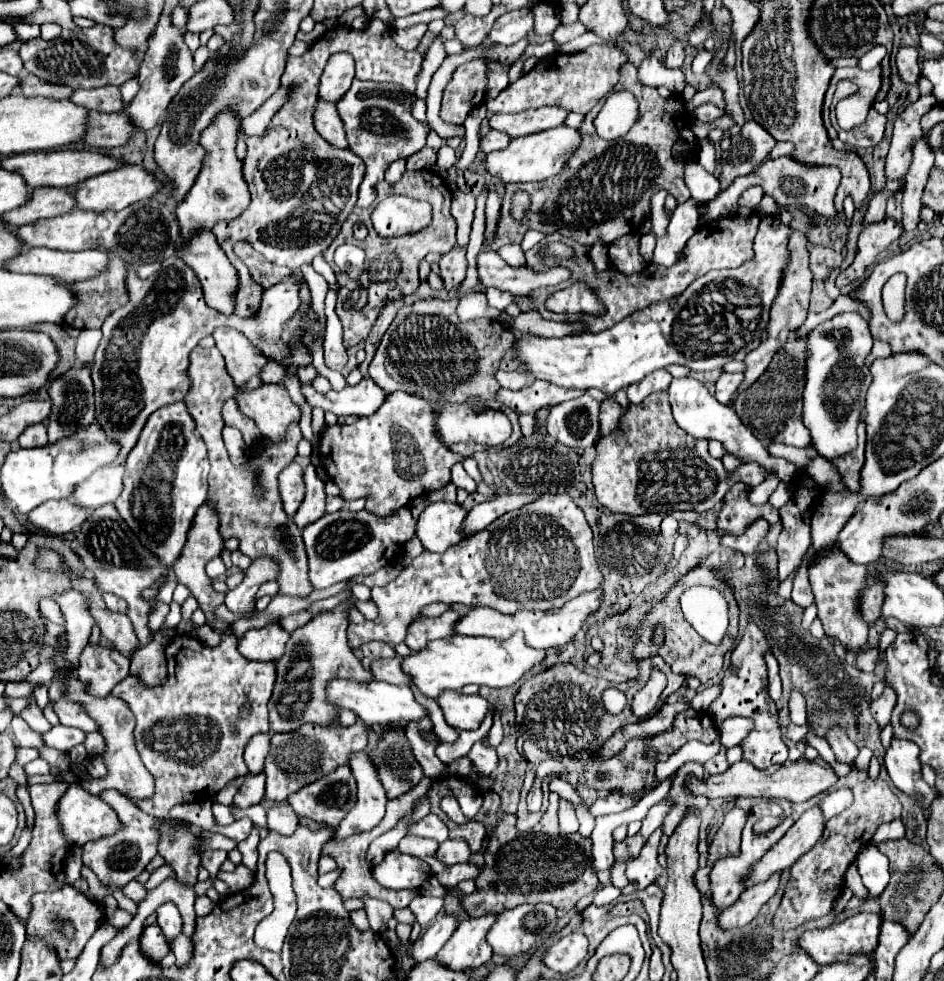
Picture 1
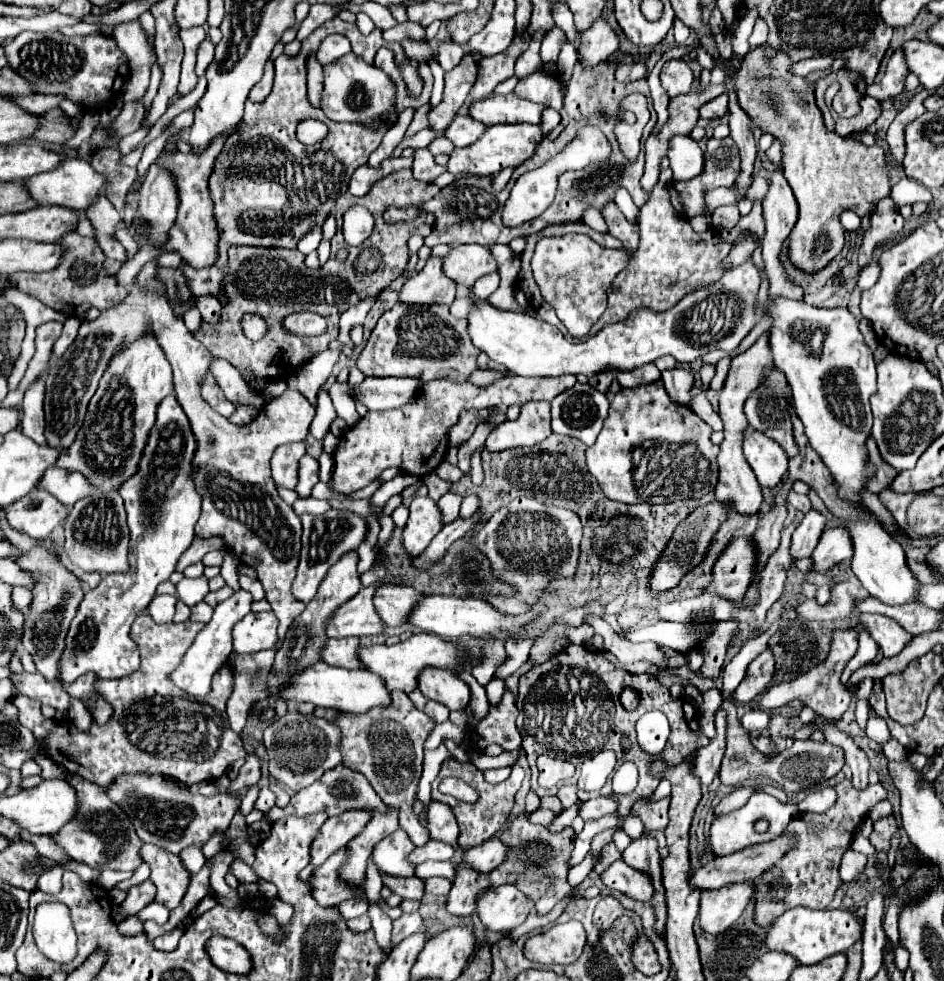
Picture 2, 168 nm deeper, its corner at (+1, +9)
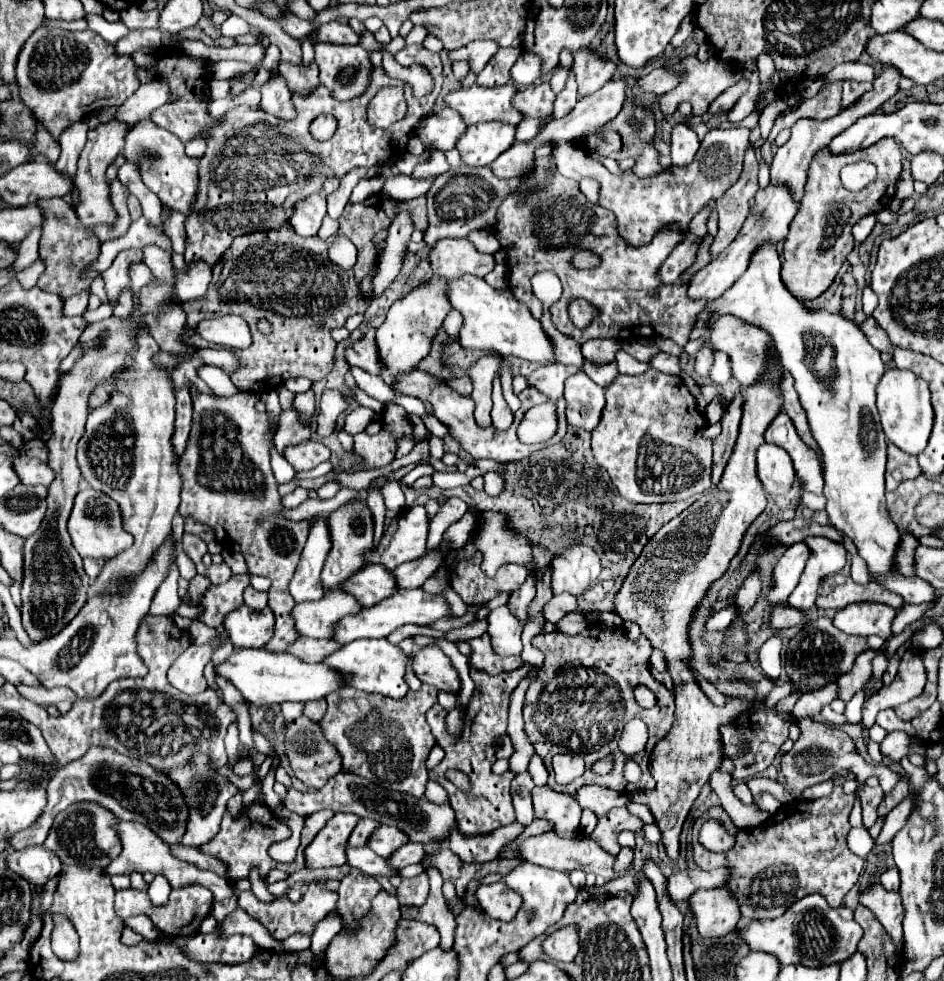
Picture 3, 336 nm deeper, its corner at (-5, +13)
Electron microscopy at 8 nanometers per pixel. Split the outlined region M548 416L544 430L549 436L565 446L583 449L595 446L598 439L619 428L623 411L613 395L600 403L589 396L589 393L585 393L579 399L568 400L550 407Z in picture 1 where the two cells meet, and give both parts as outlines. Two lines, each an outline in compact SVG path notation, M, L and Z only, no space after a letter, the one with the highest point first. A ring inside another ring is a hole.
M585 393L579 399L568 400L549 408L544 430L560 444L578 449L595 446L599 436L600 402Z
M610 395L608 399L602 401L600 403L598 439L611 434L611 432L619 428L622 417L622 408L616 402L613 395Z

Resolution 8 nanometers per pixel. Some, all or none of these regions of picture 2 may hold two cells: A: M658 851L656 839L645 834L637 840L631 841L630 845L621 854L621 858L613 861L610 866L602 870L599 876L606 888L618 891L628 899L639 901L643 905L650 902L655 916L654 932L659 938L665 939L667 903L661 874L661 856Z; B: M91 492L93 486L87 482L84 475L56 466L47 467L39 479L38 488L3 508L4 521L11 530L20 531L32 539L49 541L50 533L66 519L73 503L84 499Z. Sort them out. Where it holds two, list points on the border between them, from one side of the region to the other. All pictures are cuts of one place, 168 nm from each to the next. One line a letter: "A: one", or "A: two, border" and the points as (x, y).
A: two, border (620, 858), (628, 865), (639, 870), (650, 881), (652, 893), (649, 901)
B: two, border (38, 488), (41, 487), (47, 490), (69, 509)

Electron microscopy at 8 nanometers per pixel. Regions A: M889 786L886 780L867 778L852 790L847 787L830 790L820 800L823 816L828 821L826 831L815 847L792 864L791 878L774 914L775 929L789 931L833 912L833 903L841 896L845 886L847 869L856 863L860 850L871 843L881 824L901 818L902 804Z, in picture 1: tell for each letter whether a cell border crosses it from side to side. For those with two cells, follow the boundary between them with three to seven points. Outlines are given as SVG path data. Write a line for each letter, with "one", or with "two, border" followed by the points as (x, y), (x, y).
A: two, border (852, 790), (852, 802), (845, 809), (827, 820)

